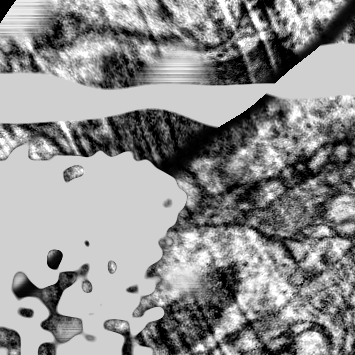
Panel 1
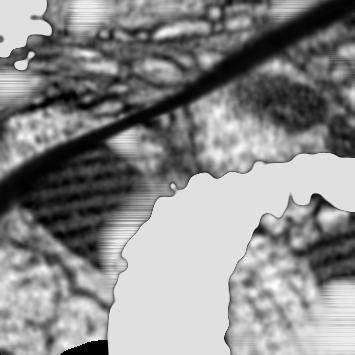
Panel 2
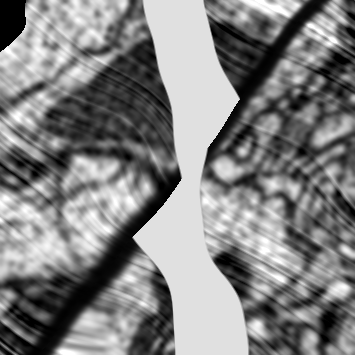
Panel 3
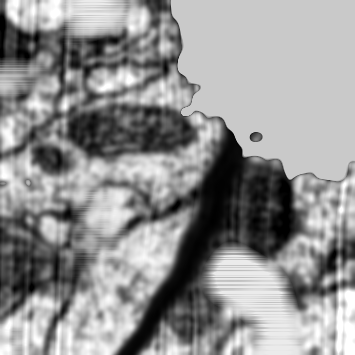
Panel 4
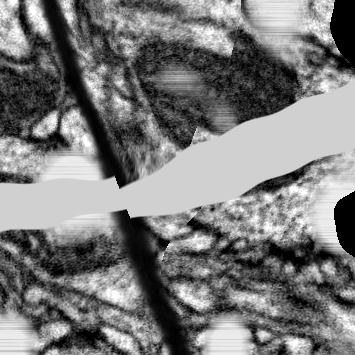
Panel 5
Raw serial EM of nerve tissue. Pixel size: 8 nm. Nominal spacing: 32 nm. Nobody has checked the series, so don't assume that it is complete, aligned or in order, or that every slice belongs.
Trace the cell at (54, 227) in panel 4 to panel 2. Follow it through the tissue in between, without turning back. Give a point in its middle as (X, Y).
(331, 216)

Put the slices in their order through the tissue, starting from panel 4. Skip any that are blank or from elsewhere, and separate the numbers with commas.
4, 1, 2, 3, 5

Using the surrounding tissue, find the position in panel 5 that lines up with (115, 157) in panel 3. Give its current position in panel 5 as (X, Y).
(132, 90)

